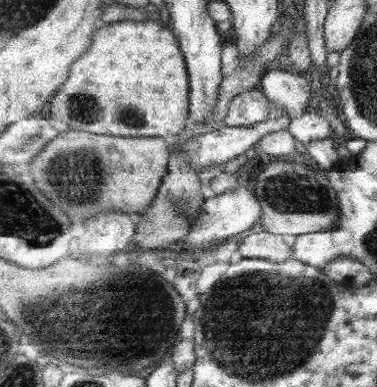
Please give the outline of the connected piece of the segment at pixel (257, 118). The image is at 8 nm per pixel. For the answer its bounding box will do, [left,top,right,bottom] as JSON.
[225,89,269,126]

